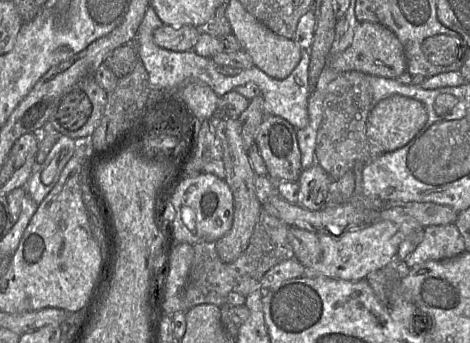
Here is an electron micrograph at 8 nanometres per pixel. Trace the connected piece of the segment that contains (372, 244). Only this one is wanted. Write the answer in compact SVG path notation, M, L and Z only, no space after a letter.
M377 221L359 230L345 232L340 236L317 234L321 247L321 259L311 267L305 267L304 276L325 276L346 281L365 280L366 276L383 269L396 259L401 242L413 231L423 229L416 222Z

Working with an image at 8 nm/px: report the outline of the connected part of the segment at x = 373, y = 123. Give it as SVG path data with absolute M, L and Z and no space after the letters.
M393 95L376 103L369 112L367 135L383 153L408 144L425 126L427 111L416 99Z

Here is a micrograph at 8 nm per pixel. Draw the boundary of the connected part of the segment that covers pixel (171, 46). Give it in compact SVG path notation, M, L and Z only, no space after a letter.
M165 24L153 32L153 40L157 46L176 52L193 51L199 36L200 28L191 25L174 28Z

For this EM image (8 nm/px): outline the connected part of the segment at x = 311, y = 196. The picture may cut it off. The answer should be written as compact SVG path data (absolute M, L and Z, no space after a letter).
M317 162L302 170L297 181L300 192L299 201L296 204L308 210L324 208L332 180L329 174Z

